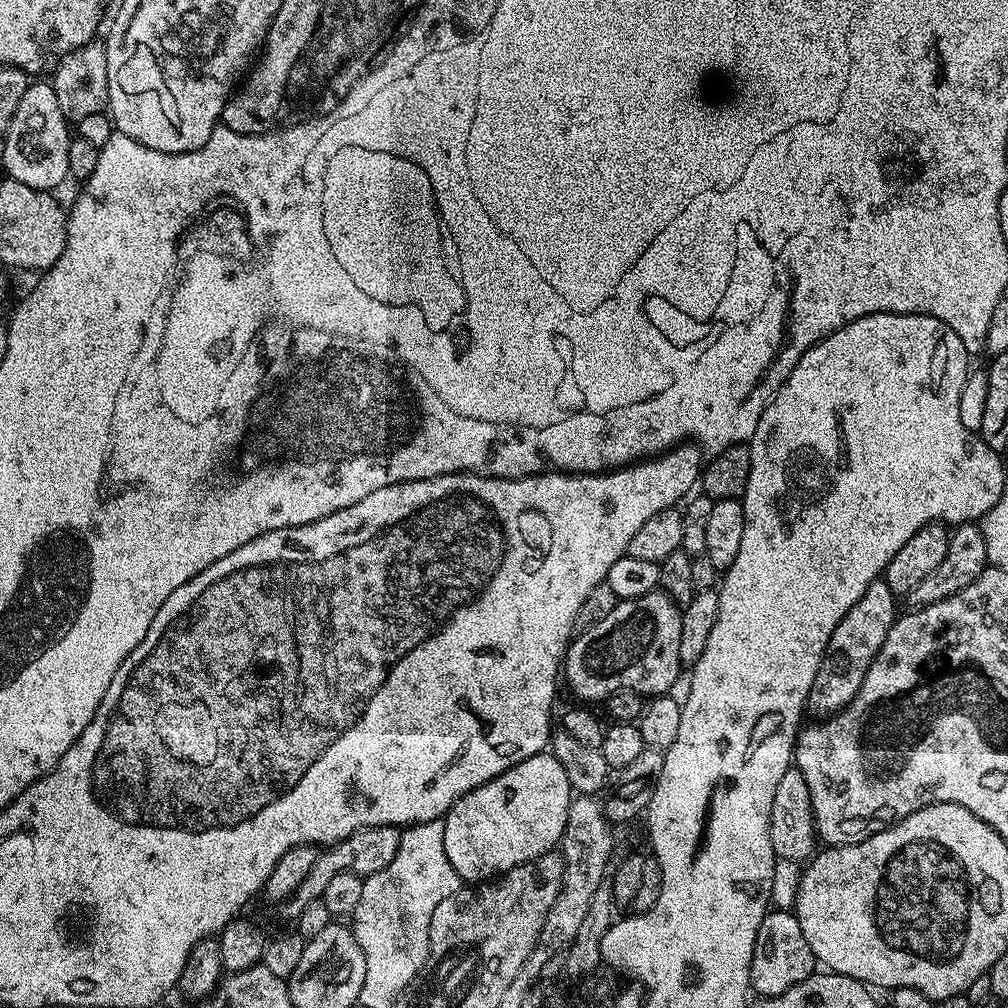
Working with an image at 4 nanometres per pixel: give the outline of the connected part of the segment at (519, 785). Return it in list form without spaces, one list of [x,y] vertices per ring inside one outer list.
[[[545,750],[470,790],[443,817],[450,866],[464,882],[488,882],[553,851],[563,841],[574,789],[562,762]]]

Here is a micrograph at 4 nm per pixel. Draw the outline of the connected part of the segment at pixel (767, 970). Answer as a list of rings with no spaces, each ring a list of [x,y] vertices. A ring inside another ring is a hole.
[[[788,910],[769,911],[756,931],[752,965],[748,967],[751,991],[760,998],[777,996],[813,975],[817,968],[816,955],[810,950],[810,942],[806,942],[806,934],[802,934],[802,926],[798,926],[798,918]]]

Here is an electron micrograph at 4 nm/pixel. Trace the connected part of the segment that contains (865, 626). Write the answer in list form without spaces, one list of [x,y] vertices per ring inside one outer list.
[[[881,578],[868,587],[866,594],[862,594],[862,598],[854,602],[854,606],[850,606],[848,613],[838,622],[834,634],[830,634],[830,642],[814,678],[812,693],[808,696],[809,709],[825,708],[828,714],[835,714],[848,707],[866,678],[866,670],[886,642],[886,634],[890,634],[894,626],[898,615],[896,604],[898,597]]]

